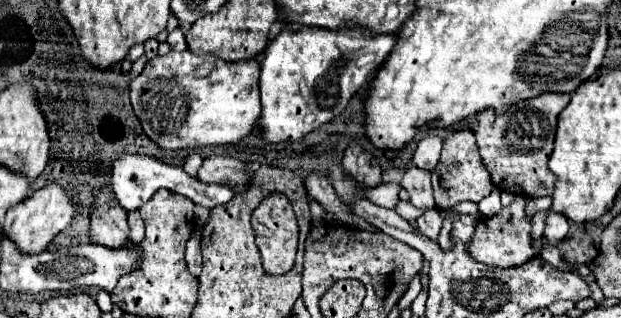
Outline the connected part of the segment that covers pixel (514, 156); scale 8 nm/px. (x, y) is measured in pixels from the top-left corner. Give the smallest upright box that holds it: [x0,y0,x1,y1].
[474,94,570,196]

